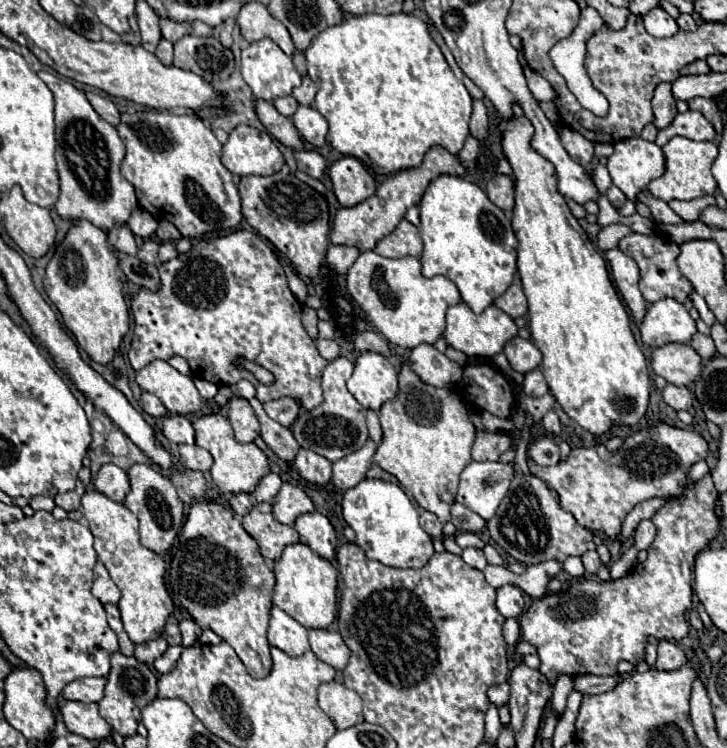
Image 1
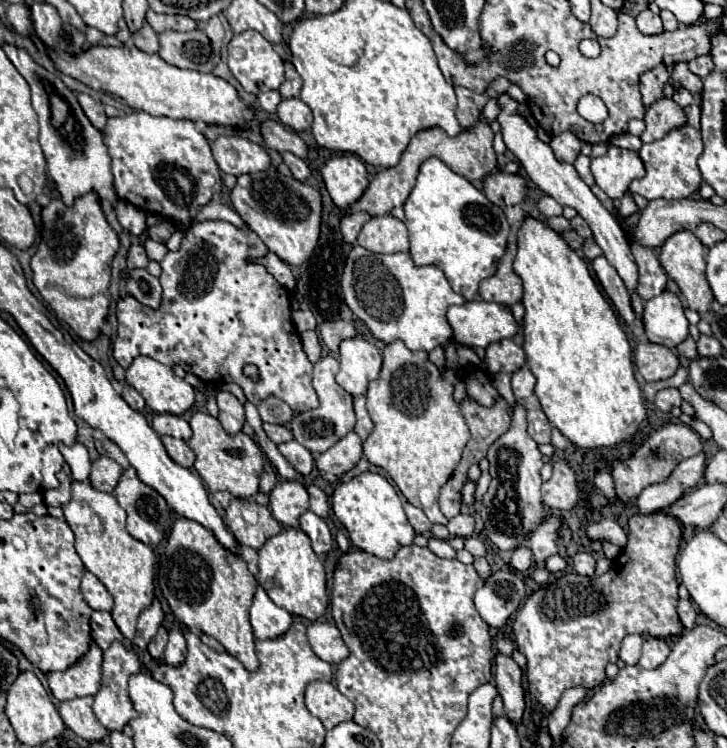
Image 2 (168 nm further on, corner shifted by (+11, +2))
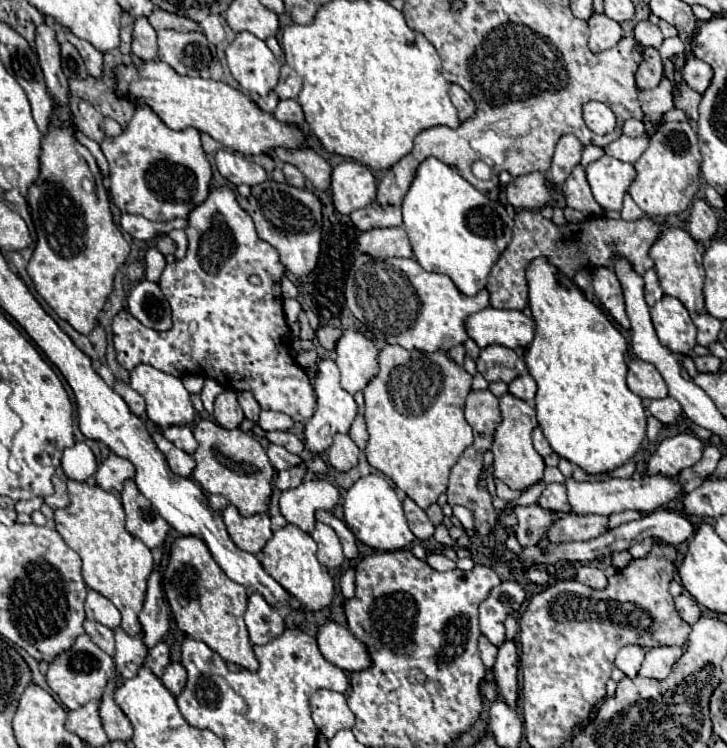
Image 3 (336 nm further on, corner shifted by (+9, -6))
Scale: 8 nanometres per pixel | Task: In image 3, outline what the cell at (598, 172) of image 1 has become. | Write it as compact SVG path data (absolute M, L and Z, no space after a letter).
M576 164L572 174L562 182L562 194L566 200L568 208L580 210L586 216L602 216L602 208L598 206L598 202L594 202L592 190L586 182L586 174L584 174L584 166Z

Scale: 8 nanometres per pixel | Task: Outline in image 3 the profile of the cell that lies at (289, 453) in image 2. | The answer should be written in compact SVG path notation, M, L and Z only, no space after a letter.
M268 444L266 454L268 454L268 458L270 458L272 466L274 466L278 472L280 472L280 470L288 470L290 466L296 466L298 462L302 462L302 460L300 460L300 456L290 454L286 448L276 446L276 444Z

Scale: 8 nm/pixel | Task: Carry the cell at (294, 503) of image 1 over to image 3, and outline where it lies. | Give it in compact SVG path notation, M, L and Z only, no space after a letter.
M308 480L300 486L282 492L280 496L280 512L282 516L298 526L304 532L312 532L316 518L316 510L332 512L340 502L340 492L334 484L326 480Z

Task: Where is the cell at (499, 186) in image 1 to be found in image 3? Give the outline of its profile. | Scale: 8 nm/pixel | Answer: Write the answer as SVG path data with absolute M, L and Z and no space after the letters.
M530 172L524 176L518 176L508 184L504 192L500 192L502 204L510 204L514 208L530 208L538 210L550 200L550 186L548 178L542 172Z

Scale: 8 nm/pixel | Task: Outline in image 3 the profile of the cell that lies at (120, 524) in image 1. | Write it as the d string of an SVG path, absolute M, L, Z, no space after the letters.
M68 480L68 496L72 500L70 506L54 512L56 532L82 558L84 584L106 596L120 610L122 628L128 634L138 634L142 630L138 612L142 610L146 580L154 566L150 548L146 548L140 538L126 532L122 502L112 492L102 490L98 484Z

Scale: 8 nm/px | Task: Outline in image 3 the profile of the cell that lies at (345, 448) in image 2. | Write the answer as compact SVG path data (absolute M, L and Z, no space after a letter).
M334 434L334 442L326 452L330 466L334 466L338 472L348 472L354 468L358 464L358 454L360 450L348 434Z

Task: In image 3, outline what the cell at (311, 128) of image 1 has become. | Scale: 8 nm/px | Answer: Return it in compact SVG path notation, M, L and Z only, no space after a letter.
M280 100L276 110L274 110L276 120L284 122L284 124L296 124L296 126L304 126L304 114L302 108L296 100Z

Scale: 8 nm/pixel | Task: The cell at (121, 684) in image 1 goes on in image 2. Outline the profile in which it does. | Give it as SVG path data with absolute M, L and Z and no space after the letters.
M114 642L108 650L104 650L104 660L102 660L102 686L94 696L92 710L96 718L110 730L122 730L132 718L136 718L136 710L132 706L132 700L128 696L128 680L134 674L140 674L142 666L138 660L136 650L126 650L120 642Z

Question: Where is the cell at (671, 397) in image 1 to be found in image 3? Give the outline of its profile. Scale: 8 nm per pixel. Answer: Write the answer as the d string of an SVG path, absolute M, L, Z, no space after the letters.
M666 396L662 400L652 400L648 404L648 412L662 424L672 424L682 414L682 408L672 396Z

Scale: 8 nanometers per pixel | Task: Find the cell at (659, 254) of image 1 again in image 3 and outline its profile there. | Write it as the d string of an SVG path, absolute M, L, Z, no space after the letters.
M648 270L644 274L644 298L646 298L646 304L648 306L654 306L662 296L664 296L664 292L660 288L660 282L658 282L656 272L654 270Z

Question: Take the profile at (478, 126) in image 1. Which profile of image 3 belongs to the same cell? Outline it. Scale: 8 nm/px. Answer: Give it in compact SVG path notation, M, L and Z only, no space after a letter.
M452 84L452 88L450 88L450 100L452 100L452 104L456 106L460 120L470 118L470 116L474 114L474 110L476 110L474 100L470 98L470 94L468 94L464 88L456 86L456 84Z

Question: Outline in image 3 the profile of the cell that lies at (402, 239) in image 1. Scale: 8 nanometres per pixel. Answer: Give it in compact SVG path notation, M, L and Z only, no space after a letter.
M402 226L394 228L372 228L358 236L358 248L364 254L370 254L374 258L410 258L412 246L408 242L408 234Z

